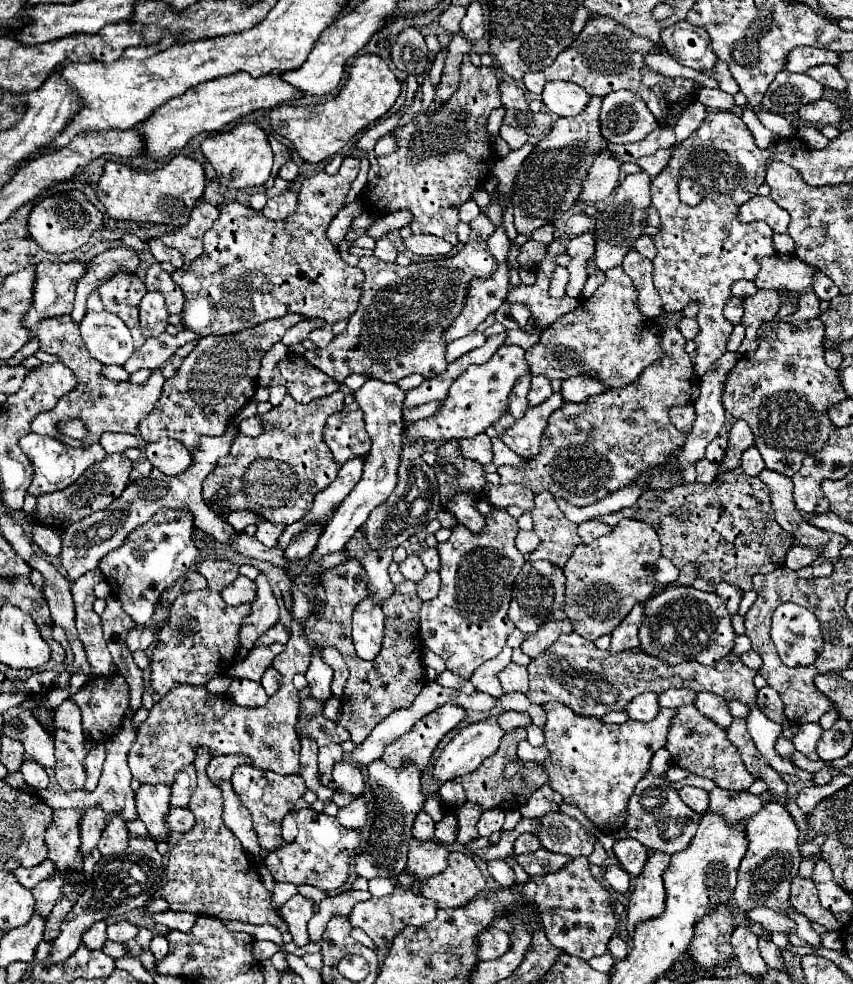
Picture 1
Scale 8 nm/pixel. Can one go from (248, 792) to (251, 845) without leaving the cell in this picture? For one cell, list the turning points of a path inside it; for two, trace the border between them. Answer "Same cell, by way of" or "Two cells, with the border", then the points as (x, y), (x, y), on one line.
Two cells, with the border (231, 780), (236, 795), (238, 795), (239, 800), (245, 805), (245, 808), (252, 816), (254, 829), (258, 836), (259, 848), (262, 848), (264, 853)

